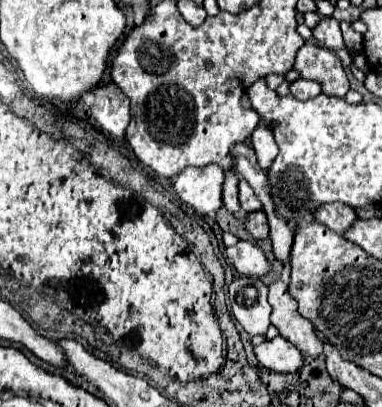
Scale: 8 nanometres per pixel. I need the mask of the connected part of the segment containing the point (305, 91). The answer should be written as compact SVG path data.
M296 80L296 82L292 82L290 92L292 92L292 96L296 96L298 100L308 100L308 98L316 98L316 96L322 92L322 88L318 86L318 82Z

